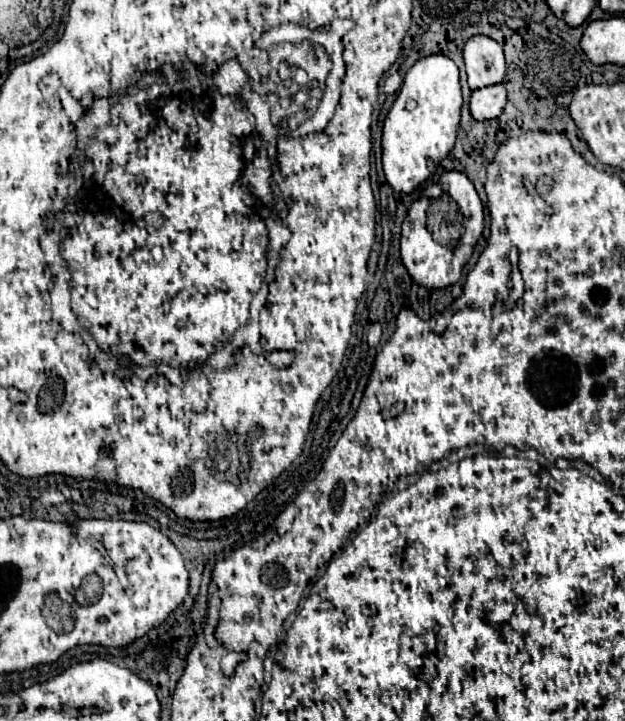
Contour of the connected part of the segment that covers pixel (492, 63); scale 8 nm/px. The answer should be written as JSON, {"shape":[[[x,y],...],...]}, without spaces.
{"shape":[[[473,36],[463,48],[467,82],[471,90],[503,82],[505,60],[501,46],[489,36]]]}

